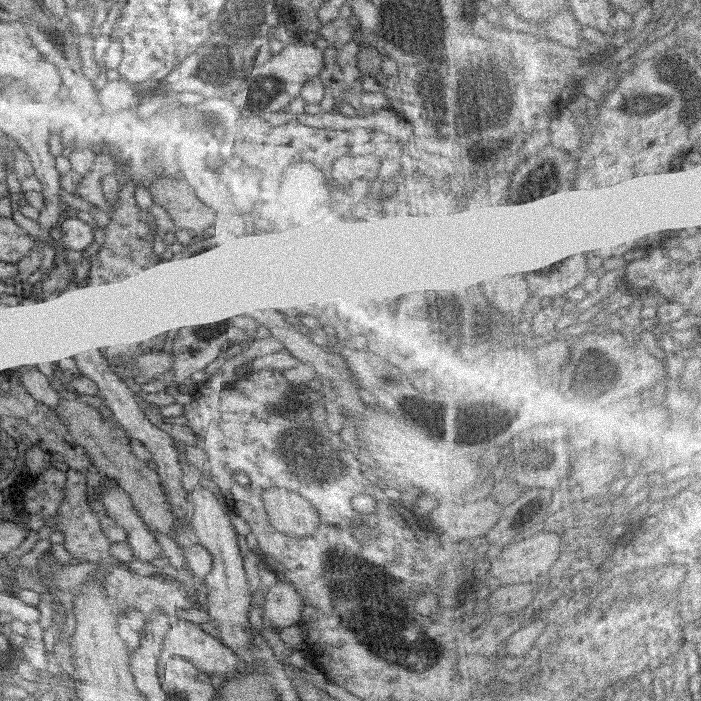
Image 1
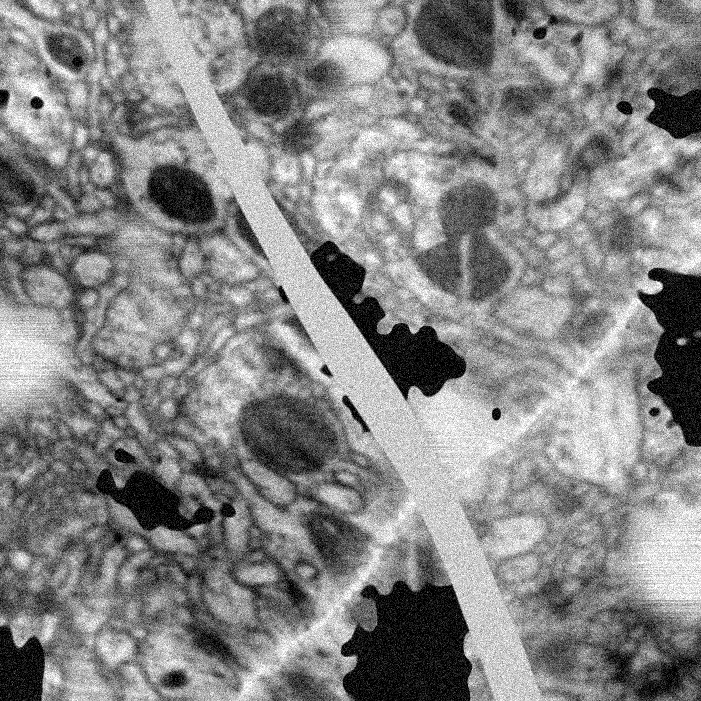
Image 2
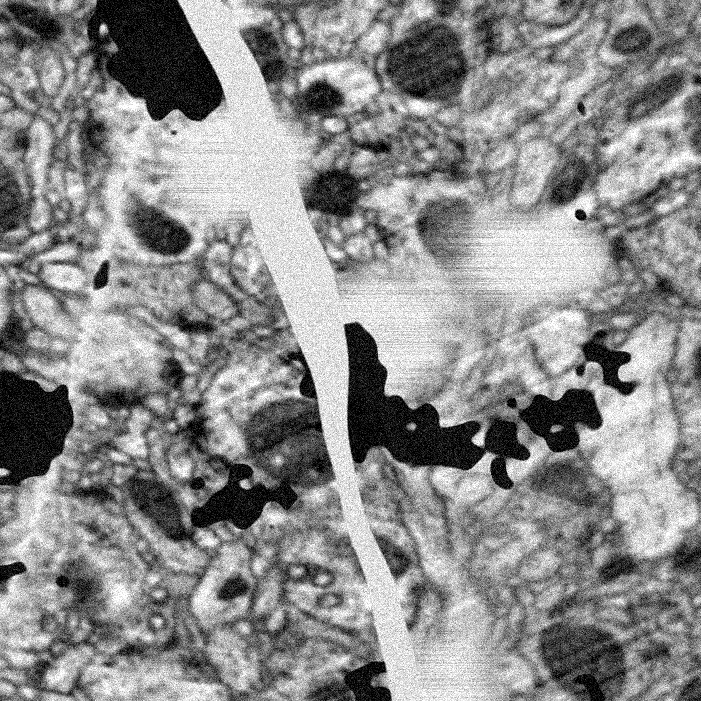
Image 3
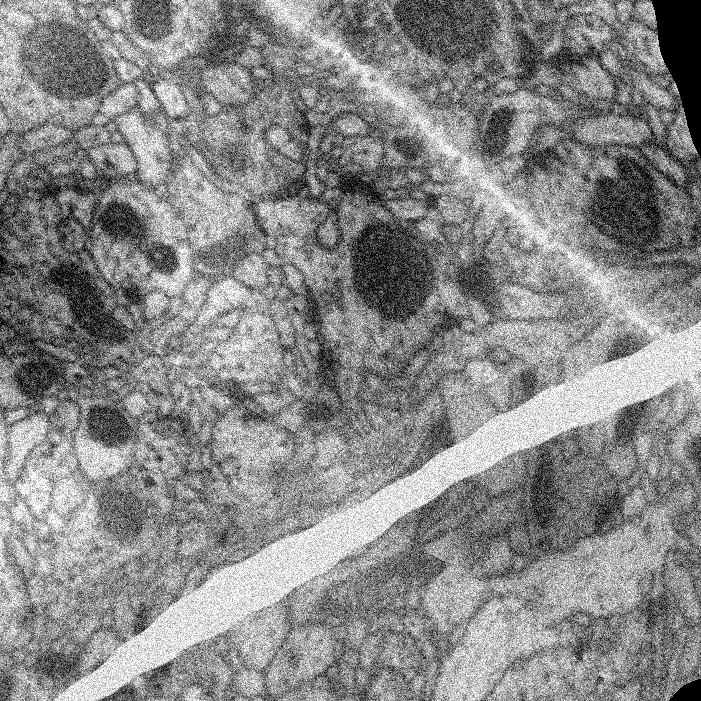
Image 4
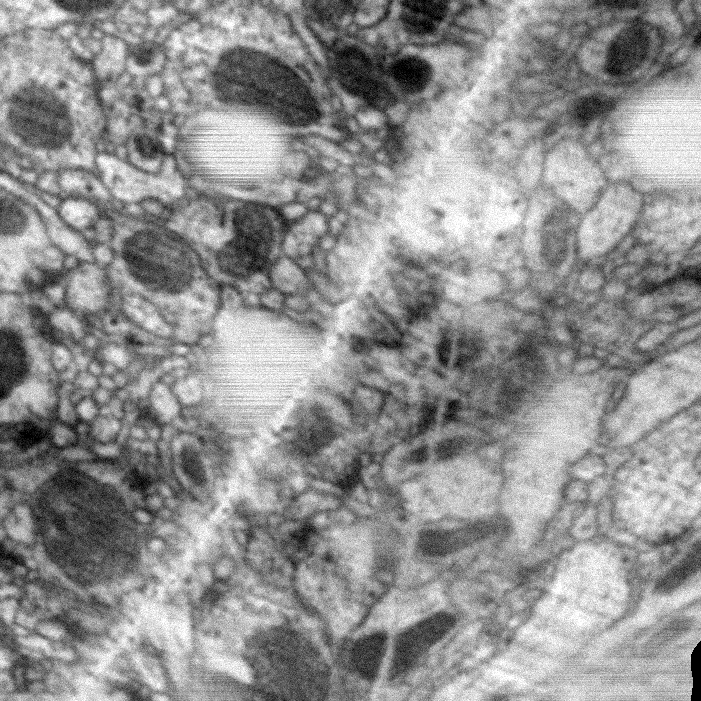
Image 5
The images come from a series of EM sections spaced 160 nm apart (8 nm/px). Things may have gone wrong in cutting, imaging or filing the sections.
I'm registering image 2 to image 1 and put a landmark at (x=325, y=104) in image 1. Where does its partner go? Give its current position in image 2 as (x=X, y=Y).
(x=372, y=104)

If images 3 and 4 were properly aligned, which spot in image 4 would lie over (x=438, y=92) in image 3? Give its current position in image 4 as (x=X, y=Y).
(x=145, y=515)

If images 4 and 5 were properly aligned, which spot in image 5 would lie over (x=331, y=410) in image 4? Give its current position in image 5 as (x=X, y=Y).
(x=413, y=339)

